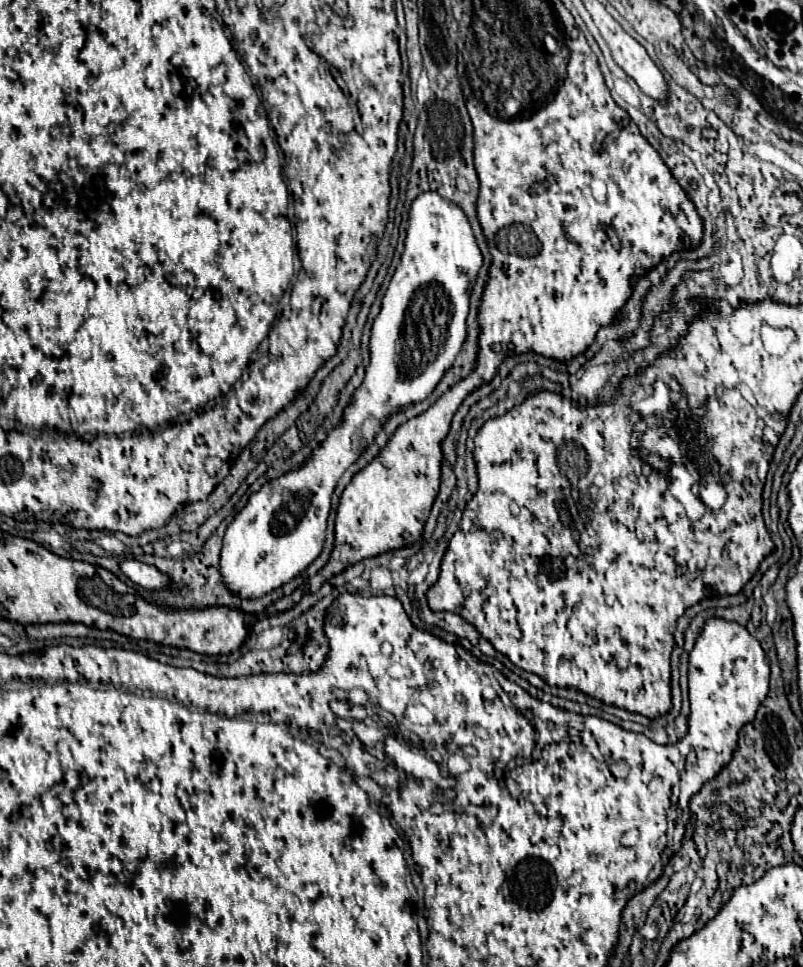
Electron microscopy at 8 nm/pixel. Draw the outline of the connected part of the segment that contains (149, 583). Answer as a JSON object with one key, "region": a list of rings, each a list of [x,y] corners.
{"region":[[[136,559],[122,561],[120,569],[132,583],[136,583],[144,589],[160,589],[160,587],[168,585],[168,577],[164,573],[160,573],[156,567],[140,563]]]}

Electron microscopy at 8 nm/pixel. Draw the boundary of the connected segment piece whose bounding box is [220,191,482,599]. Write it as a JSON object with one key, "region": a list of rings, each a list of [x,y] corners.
{"region":[[[436,191],[422,193],[420,197],[414,199],[410,207],[410,221],[406,229],[404,247],[406,249],[402,253],[400,265],[396,267],[396,273],[382,299],[382,309],[372,325],[370,363],[366,367],[364,381],[352,393],[340,425],[326,435],[326,439],[308,455],[302,467],[292,469],[280,475],[278,479],[262,485],[262,489],[248,499],[246,507],[234,517],[234,521],[226,529],[220,571],[226,587],[240,597],[256,599],[282,587],[298,573],[302,573],[320,555],[320,551],[324,549],[326,521],[328,521],[330,499],[336,489],[336,483],[342,477],[342,473],[358,459],[360,449],[364,447],[364,443],[360,443],[360,447],[356,443],[356,439],[362,439],[364,421],[368,417],[374,417],[384,423],[392,413],[410,409],[414,403],[426,399],[434,391],[446,369],[452,367],[454,357],[466,339],[470,289],[482,265],[482,255],[472,235],[472,229],[466,221],[464,211],[442,199]]]}

